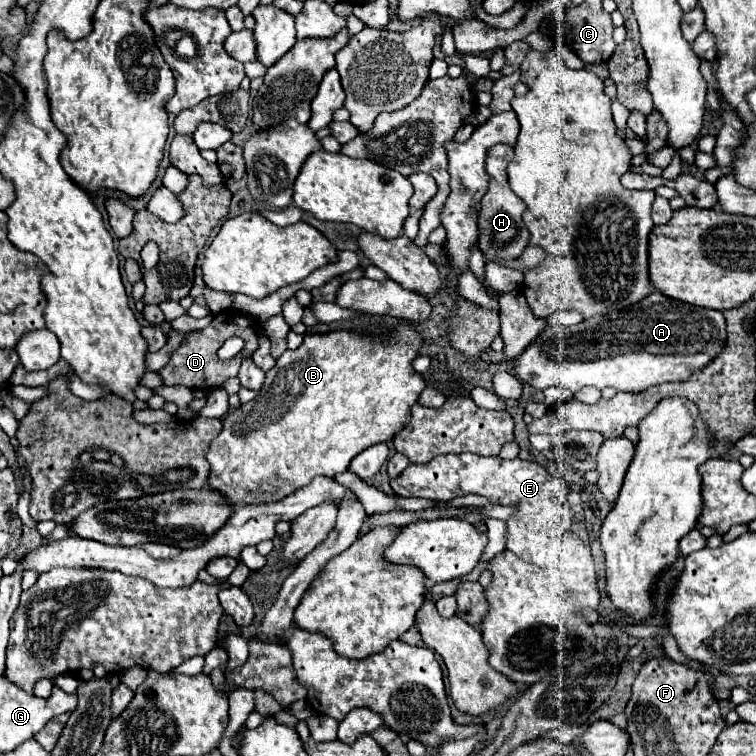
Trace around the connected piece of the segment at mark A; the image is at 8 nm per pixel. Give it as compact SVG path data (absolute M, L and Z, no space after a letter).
M652 292L642 302L620 310L618 314L588 318L572 328L552 328L542 332L516 358L516 374L522 382L538 390L562 386L570 392L578 392L582 386L594 386L598 390L612 386L620 392L642 392L656 384L690 380L692 374L708 366L726 348L726 344L728 334L724 332L724 316L720 310L690 306L680 300L672 300L662 292Z

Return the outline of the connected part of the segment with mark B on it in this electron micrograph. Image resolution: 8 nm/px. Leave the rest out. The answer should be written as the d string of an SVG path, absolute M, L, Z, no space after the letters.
M398 320L398 324L392 330L382 332L382 334L364 334L364 332L352 332L352 330L334 330L334 332L326 332L326 334L306 334L304 342L300 344L300 348L286 350L276 360L276 366L266 372L264 386L256 394L254 402L250 400L250 402L242 404L238 410L232 410L226 418L222 418L222 426L224 428L214 438L214 442L210 444L210 450L208 450L208 462L212 466L210 468L210 480L208 480L210 486L214 490L222 492L230 500L230 504L234 504L234 506L240 506L240 504L262 504L262 502L276 502L276 500L286 498L294 490L298 490L302 486L308 486L314 476L320 476L320 474L322 476L336 476L338 472L348 470L348 466L350 466L354 456L358 456L368 446L392 440L410 422L410 410L416 404L418 394L422 392L422 386L424 386L424 378L412 366L412 362L420 356L422 344L424 344L424 338L406 320Z

